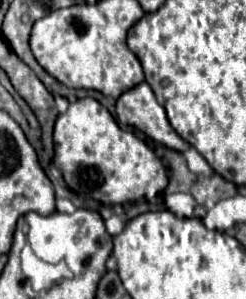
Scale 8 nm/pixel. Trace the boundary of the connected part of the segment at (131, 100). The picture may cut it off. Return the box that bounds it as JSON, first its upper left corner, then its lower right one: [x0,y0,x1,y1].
[117,81,189,151]

